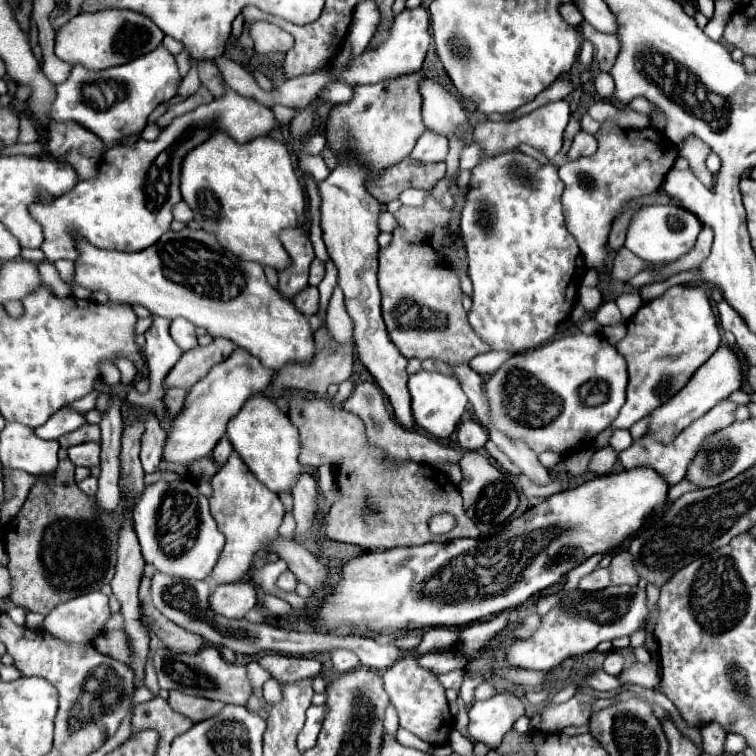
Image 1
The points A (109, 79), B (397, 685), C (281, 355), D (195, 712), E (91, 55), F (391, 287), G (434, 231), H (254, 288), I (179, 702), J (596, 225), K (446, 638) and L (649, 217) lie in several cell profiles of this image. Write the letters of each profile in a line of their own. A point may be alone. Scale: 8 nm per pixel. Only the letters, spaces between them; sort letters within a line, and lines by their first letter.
A
B
C H
D I
E
F G
J
K
L

